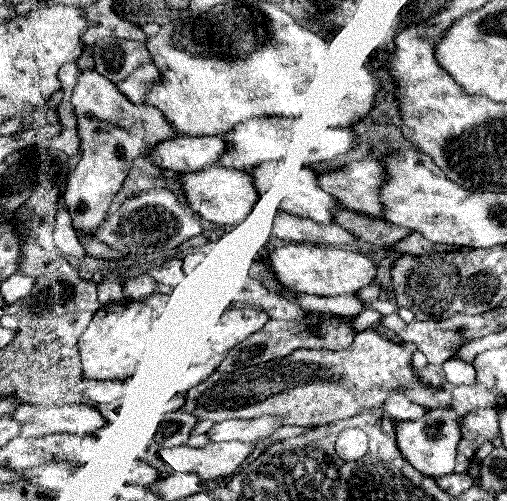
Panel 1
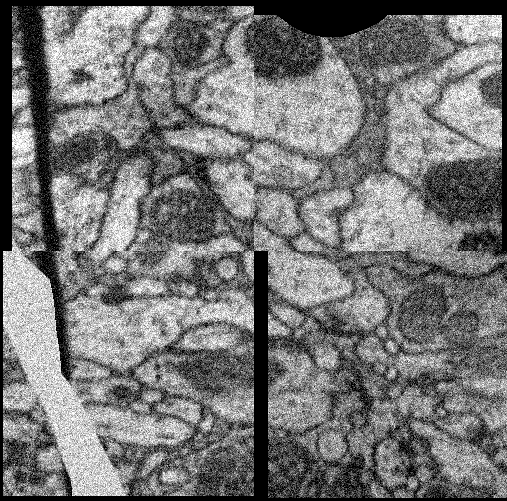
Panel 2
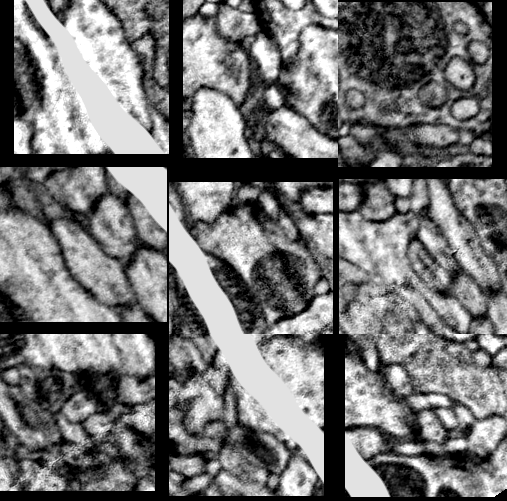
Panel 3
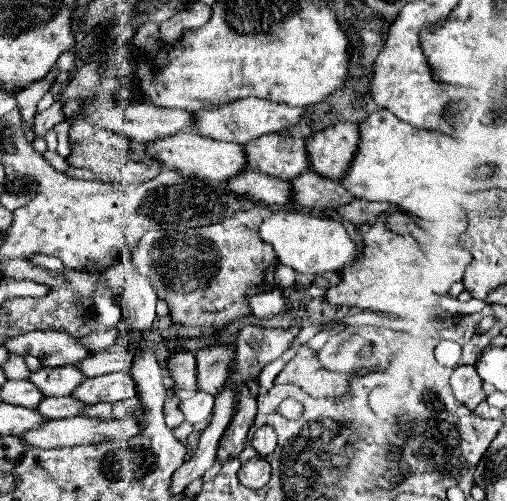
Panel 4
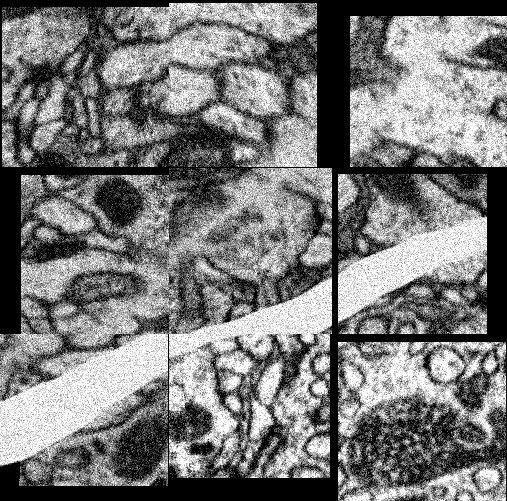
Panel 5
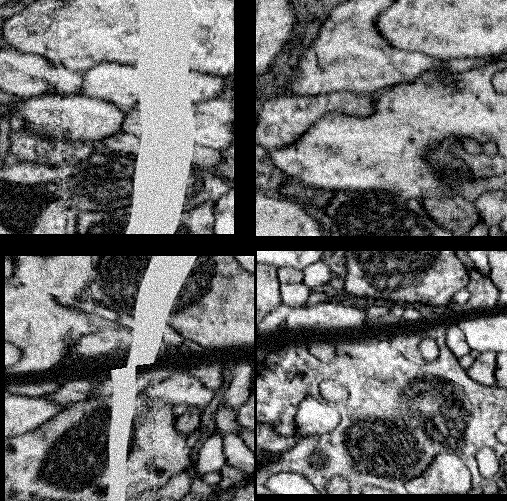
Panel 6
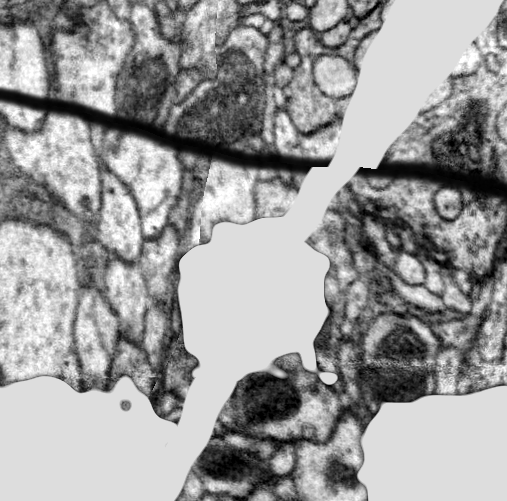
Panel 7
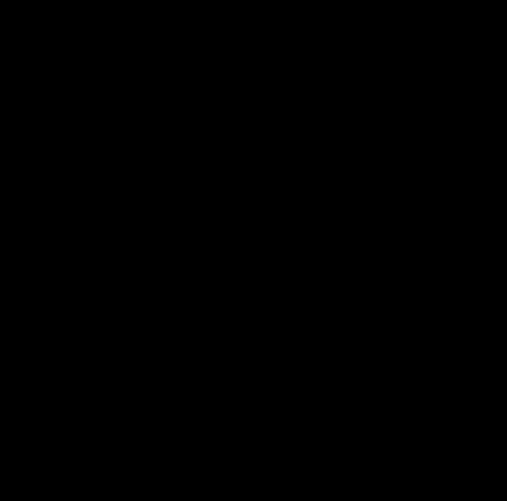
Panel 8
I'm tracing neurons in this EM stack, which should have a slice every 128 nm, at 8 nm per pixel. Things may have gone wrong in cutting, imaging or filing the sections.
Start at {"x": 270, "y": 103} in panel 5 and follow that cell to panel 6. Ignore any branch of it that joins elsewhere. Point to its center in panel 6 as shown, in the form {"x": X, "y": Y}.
{"x": 214, "y": 124}

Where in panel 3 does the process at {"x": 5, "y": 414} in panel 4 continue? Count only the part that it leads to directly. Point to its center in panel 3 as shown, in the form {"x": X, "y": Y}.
{"x": 505, "y": 316}

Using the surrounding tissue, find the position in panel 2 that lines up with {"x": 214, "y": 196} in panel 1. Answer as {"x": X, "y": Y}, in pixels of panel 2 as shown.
{"x": 252, "y": 202}

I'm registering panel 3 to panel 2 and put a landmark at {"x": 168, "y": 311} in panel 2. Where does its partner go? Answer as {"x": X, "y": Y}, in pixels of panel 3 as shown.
{"x": 302, "y": 227}

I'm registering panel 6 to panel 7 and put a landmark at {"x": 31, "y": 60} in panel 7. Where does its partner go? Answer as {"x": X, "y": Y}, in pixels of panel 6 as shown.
{"x": 464, "y": 44}

